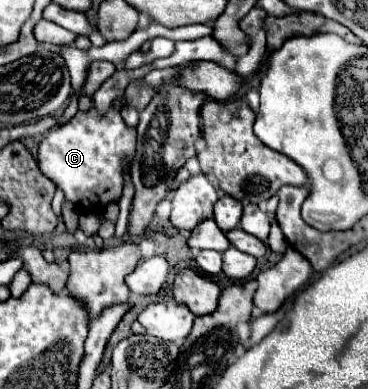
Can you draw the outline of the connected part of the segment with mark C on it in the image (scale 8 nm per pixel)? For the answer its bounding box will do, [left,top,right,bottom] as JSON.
[39,109,135,213]

